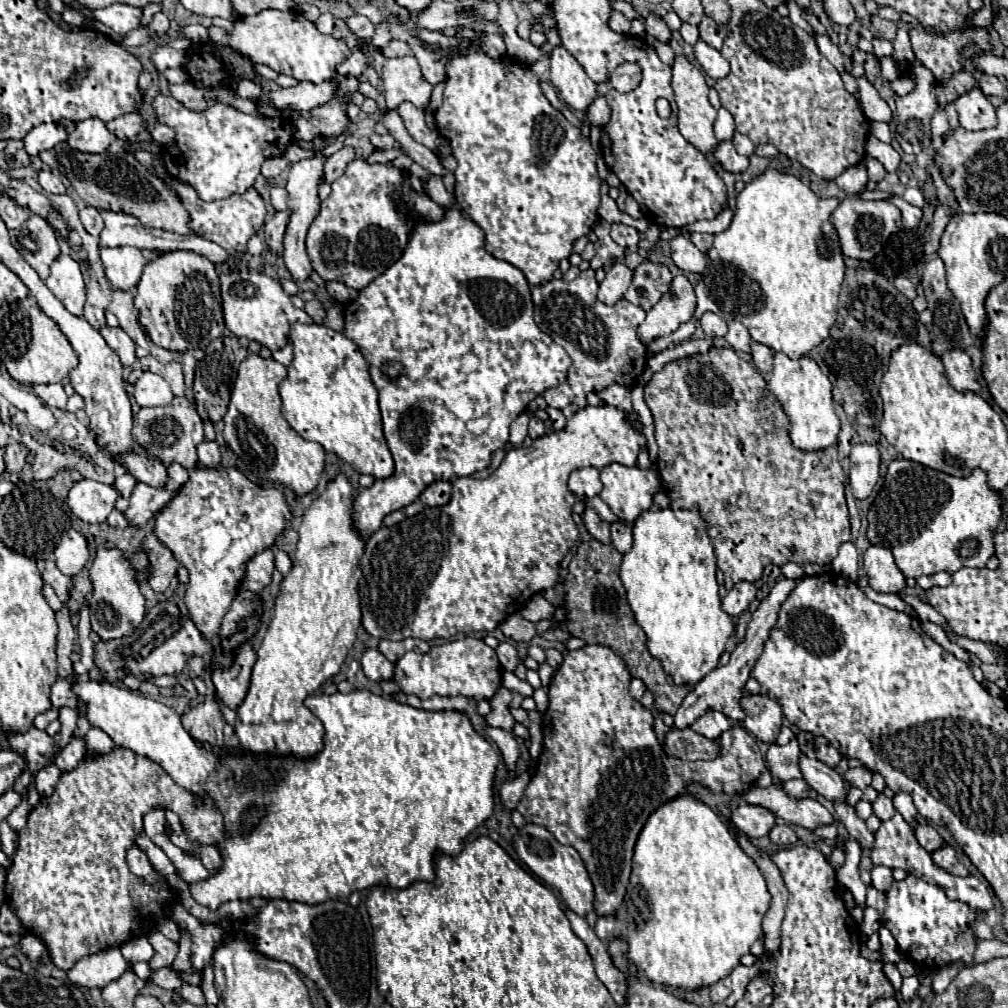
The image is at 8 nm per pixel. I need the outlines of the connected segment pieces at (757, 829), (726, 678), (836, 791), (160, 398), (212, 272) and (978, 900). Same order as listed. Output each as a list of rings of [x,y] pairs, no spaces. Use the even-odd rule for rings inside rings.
[[[741,804],[731,812],[731,822],[749,838],[761,838],[775,826],[775,814],[763,806]]]
[[[781,578],[781,580],[777,582],[777,586],[771,590],[771,594],[769,594],[769,596],[759,604],[759,608],[753,612],[753,618],[751,618],[751,622],[749,622],[749,626],[747,626],[745,638],[743,638],[743,642],[737,644],[737,648],[733,650],[729,664],[727,664],[727,666],[717,666],[715,670],[711,670],[701,682],[697,682],[697,684],[693,686],[693,690],[689,692],[689,696],[683,700],[681,708],[679,708],[677,714],[675,714],[675,728],[679,728],[679,730],[689,728],[699,716],[703,716],[703,714],[709,712],[709,710],[719,710],[719,712],[723,712],[727,718],[739,720],[739,722],[745,718],[745,712],[743,712],[741,706],[739,706],[739,700],[741,700],[741,696],[743,696],[743,686],[745,686],[747,678],[751,676],[751,670],[753,670],[755,662],[759,660],[759,654],[763,652],[763,646],[765,646],[765,642],[767,642],[767,638],[769,638],[775,622],[777,622],[777,612],[779,612],[781,604],[785,602],[787,594],[789,594],[793,588],[795,588],[795,580]]]
[[[799,756],[799,770],[807,784],[827,800],[845,800],[845,786],[843,778],[837,774],[835,768],[829,768],[827,764],[819,760],[811,760],[807,756]]]
[[[143,372],[141,378],[135,382],[133,398],[139,406],[165,406],[175,396],[163,376],[153,372]]]
[[[165,252],[149,262],[137,284],[135,306],[147,336],[157,346],[173,352],[203,348],[225,332],[219,274],[207,258],[191,252]]]
[[[969,874],[965,878],[961,878],[961,876],[955,878],[955,894],[957,894],[957,900],[965,902],[971,908],[979,908],[983,912],[993,908],[989,890],[973,874]]]

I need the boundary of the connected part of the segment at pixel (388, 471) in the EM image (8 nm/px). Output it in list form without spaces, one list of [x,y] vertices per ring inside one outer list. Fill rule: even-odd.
[[[295,322],[295,324],[291,324],[291,334],[289,334],[289,338],[291,338],[291,342],[293,342],[293,362],[287,366],[287,378],[279,384],[279,394],[281,394],[281,400],[283,400],[281,412],[283,412],[285,420],[291,424],[291,428],[293,428],[301,438],[319,442],[325,450],[335,452],[341,460],[353,464],[353,468],[355,468],[357,472],[361,472],[361,474],[371,474],[371,476],[375,476],[375,478],[389,478],[389,476],[393,474],[393,458],[391,458],[391,452],[389,452],[389,448],[387,448],[387,442],[385,442],[385,438],[383,438],[381,412],[379,412],[379,404],[377,404],[377,388],[375,388],[375,384],[371,382],[369,364],[365,362],[365,358],[363,358],[359,346],[357,346],[353,340],[349,340],[343,332],[335,332],[335,330],[331,330],[331,328],[323,326],[323,324],[299,324],[299,322]]]

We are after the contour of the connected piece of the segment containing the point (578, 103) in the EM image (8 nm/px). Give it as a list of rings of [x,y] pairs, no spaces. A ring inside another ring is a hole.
[[[555,46],[551,52],[551,82],[567,106],[575,110],[583,112],[597,98],[595,82],[585,74],[583,66],[565,46]]]

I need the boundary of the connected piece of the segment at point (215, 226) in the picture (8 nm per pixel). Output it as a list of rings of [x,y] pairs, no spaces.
[[[173,180],[171,182],[171,188],[177,192],[179,200],[183,202],[183,206],[187,208],[189,216],[191,216],[191,230],[207,240],[213,240],[217,242],[219,246],[223,246],[229,254],[241,254],[245,252],[245,246],[247,246],[247,240],[257,234],[261,228],[263,228],[263,220],[265,220],[265,206],[263,206],[263,200],[261,196],[257,194],[255,188],[247,190],[245,194],[235,194],[231,198],[225,198],[225,200],[217,200],[217,202],[203,202],[197,198],[195,190],[189,186],[189,184],[183,184],[179,180]]]

